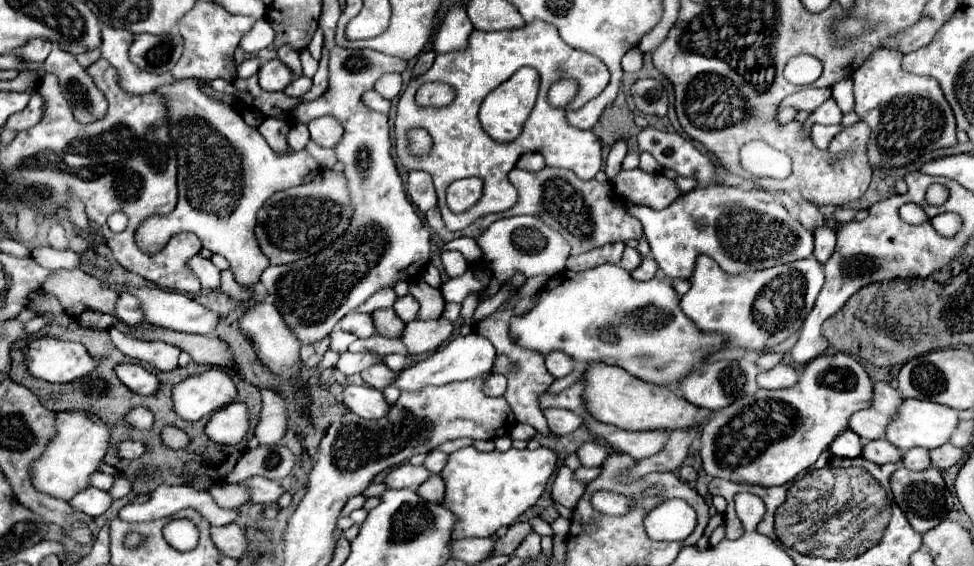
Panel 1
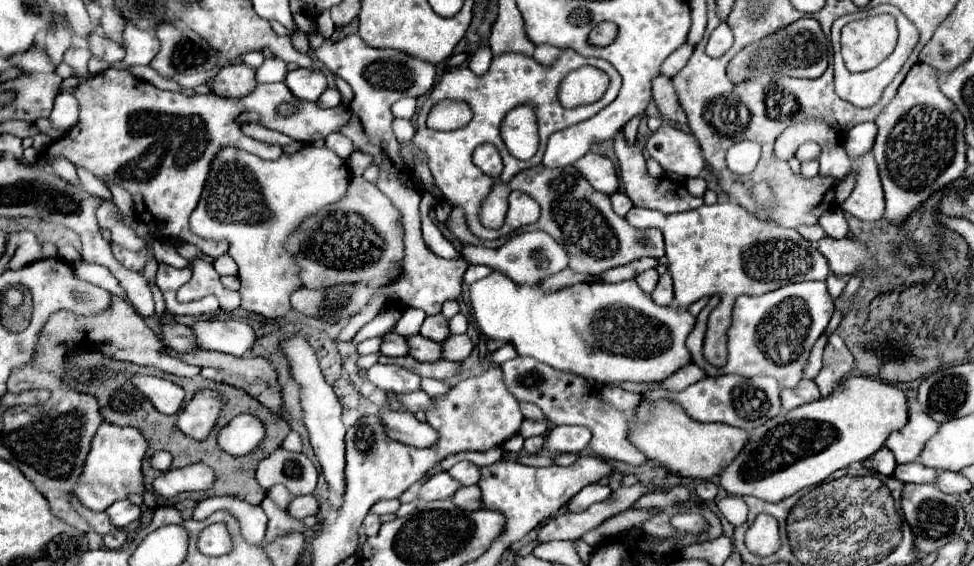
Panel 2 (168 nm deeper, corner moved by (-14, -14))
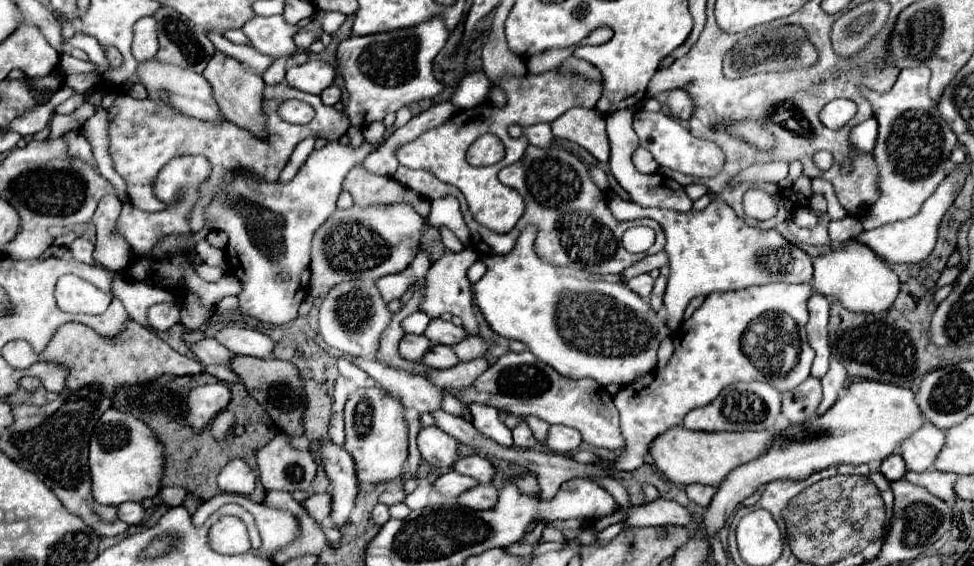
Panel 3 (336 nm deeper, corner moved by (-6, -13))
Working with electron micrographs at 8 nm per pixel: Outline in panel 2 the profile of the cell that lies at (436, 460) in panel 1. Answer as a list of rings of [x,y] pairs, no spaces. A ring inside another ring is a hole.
[[[458,462],[458,464],[454,464],[454,466],[448,470],[448,474],[454,476],[454,480],[458,480],[462,486],[476,484],[478,478],[480,478],[478,466],[476,466],[476,464],[470,464],[470,462]]]

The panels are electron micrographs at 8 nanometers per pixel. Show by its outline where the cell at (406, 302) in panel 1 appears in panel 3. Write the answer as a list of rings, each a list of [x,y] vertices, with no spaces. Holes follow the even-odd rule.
[[[432,319],[426,329],[426,337],[430,337],[434,343],[450,347],[466,339],[466,335],[468,333],[464,331],[464,327],[456,327],[452,321],[442,321],[442,319]]]

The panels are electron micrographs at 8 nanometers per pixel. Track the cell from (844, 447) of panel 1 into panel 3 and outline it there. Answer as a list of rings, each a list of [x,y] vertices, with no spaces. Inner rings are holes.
[[[894,453],[894,455],[890,455],[888,459],[882,461],[880,471],[882,471],[882,475],[884,475],[888,481],[898,481],[898,479],[902,479],[902,477],[906,475],[908,469],[906,469],[904,459],[902,459],[898,453]]]

